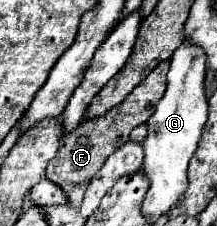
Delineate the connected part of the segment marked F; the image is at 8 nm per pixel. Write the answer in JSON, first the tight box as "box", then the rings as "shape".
{"box":[46,61,170,209],"shape":[[[162,61],[156,69],[150,71],[150,75],[120,105],[112,107],[102,117],[82,121],[76,131],[72,131],[70,135],[66,133],[62,137],[62,147],[60,147],[58,155],[48,163],[46,179],[64,189],[64,193],[68,195],[68,201],[74,209],[78,209],[82,205],[84,193],[86,193],[92,177],[102,169],[104,161],[128,141],[128,135],[132,133],[134,127],[148,121],[148,117],[154,113],[156,103],[162,99],[162,95],[166,91],[168,69],[170,69],[170,61]]]}

